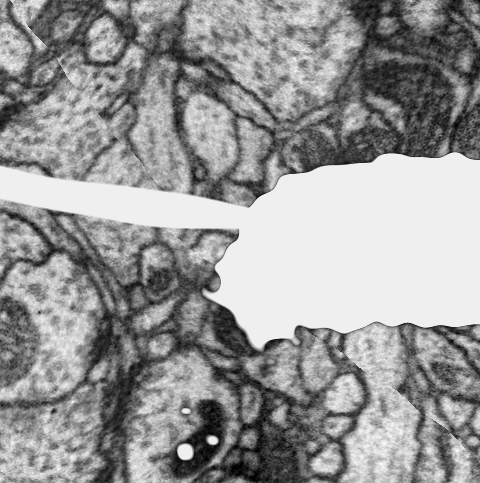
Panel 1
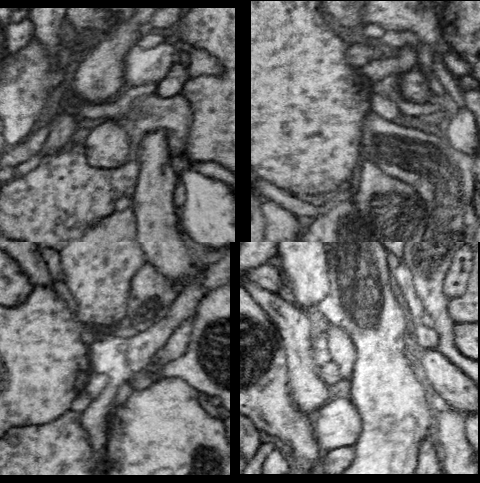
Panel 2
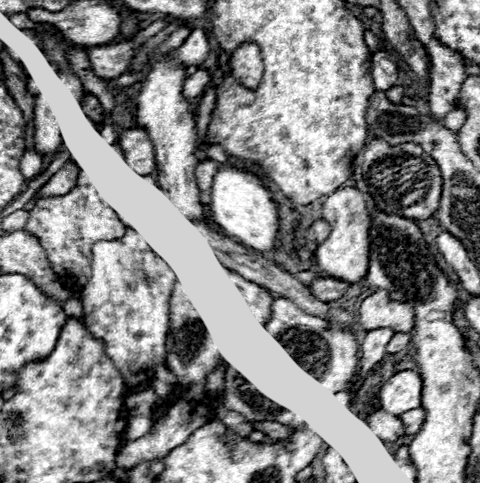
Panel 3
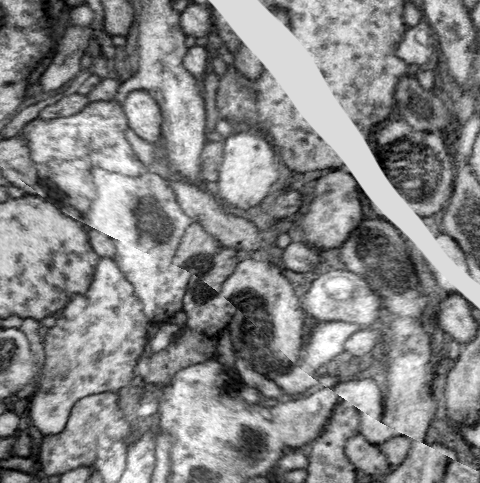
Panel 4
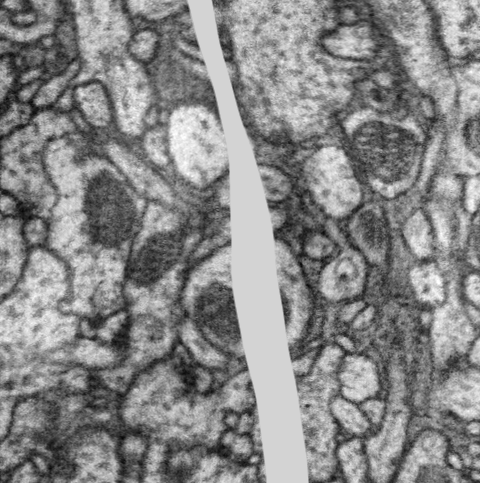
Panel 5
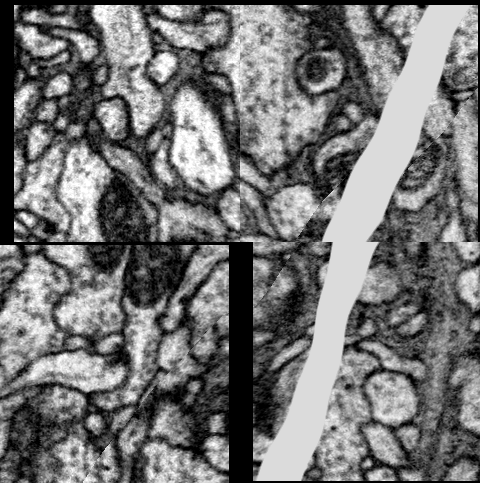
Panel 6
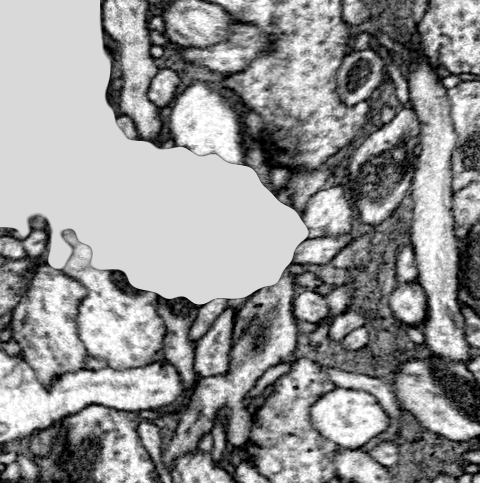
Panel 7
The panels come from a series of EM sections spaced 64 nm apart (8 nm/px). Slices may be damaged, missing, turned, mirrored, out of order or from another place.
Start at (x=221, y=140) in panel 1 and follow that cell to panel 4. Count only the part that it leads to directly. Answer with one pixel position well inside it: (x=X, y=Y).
(x=248, y=174)

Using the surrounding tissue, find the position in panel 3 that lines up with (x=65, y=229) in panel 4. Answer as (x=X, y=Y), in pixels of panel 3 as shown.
(x=40, y=297)

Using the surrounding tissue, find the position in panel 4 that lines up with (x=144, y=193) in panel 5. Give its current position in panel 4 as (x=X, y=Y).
(x=189, y=210)

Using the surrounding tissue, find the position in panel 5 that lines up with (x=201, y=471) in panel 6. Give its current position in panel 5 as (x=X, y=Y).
(x=217, y=463)

